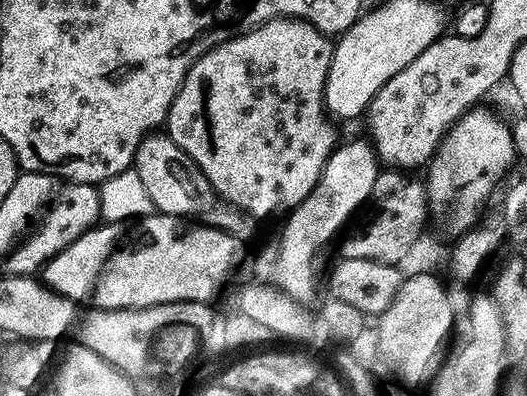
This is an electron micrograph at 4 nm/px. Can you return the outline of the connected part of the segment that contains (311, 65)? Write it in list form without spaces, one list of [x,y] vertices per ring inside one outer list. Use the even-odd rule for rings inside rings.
[[[274,17],[198,57],[169,107],[167,136],[201,167],[221,197],[252,219],[296,209],[317,187],[317,179],[321,179],[321,171],[337,147],[335,129],[323,104],[333,48],[332,38],[327,37],[324,30],[298,17]]]

